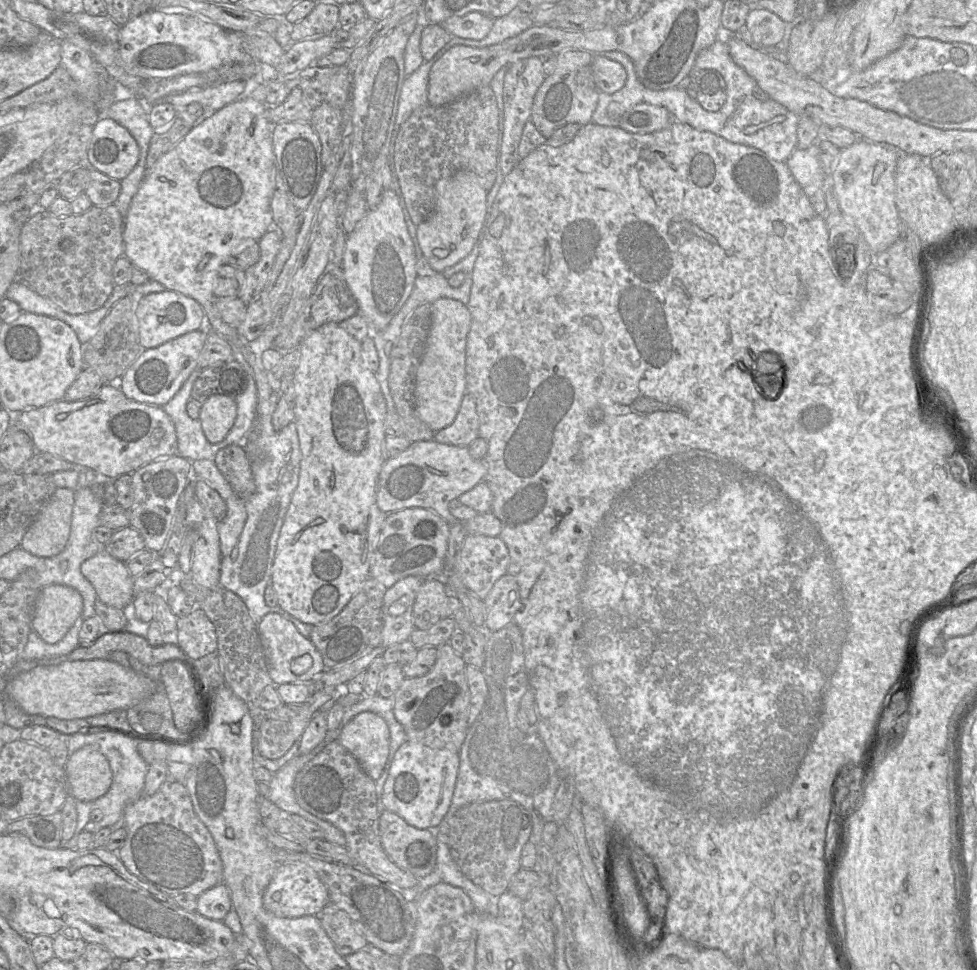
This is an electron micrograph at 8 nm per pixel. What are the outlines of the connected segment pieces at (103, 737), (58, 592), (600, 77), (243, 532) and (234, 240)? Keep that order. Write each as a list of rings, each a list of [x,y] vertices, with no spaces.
[[[86,731],[72,734],[67,739],[69,755],[85,746],[92,746],[100,751],[108,760],[113,775],[113,782],[109,791],[102,797],[94,801],[76,800],[76,809],[78,814],[77,827],[72,839],[60,845],[66,849],[76,849],[78,835],[84,831],[85,825],[90,821],[90,813],[94,809],[100,809],[103,818],[100,821],[101,827],[111,827],[123,818],[125,808],[143,795],[145,778],[148,772],[148,764],[142,758],[137,750],[137,743],[124,735],[109,731]]]
[[[51,584],[39,590],[31,629],[48,644],[59,642],[81,616],[83,600],[75,589]]]
[[[593,54],[592,74],[596,87],[605,93],[614,93],[620,90],[627,79],[625,68],[617,61],[601,54]]]
[[[292,421],[281,430],[275,431],[275,435],[268,437],[264,437],[261,425],[255,429],[264,439],[264,457],[251,461],[256,490],[250,497],[240,497],[214,461],[200,459],[192,462],[192,476],[215,489],[227,505],[227,514],[218,523],[221,553],[219,584],[242,599],[257,626],[265,615],[276,613],[292,622],[301,635],[309,638],[312,625],[301,622],[279,606],[269,607],[264,601],[265,589],[271,584],[279,533],[299,481],[301,450],[296,424]]]
[[[246,97],[244,99],[237,99],[236,101],[216,111],[204,121],[196,123],[182,140],[180,140],[170,151],[160,157],[151,168],[146,169],[145,179],[133,197],[124,218],[123,231],[123,240],[125,245],[124,255],[130,259],[132,264],[135,267],[145,271],[151,280],[161,283],[168,291],[181,293],[198,302],[204,310],[207,321],[213,331],[225,340],[232,347],[233,351],[239,351],[242,353],[247,362],[251,365],[257,386],[257,420],[261,417],[260,405],[264,401],[267,401],[274,393],[278,398],[277,403],[280,399],[279,394],[272,389],[269,383],[269,371],[263,366],[261,356],[267,349],[275,348],[274,339],[281,331],[278,331],[271,325],[271,327],[268,328],[260,337],[253,341],[246,340],[238,333],[235,327],[228,325],[222,320],[216,307],[216,297],[213,293],[213,289],[218,270],[225,264],[225,261],[230,253],[245,240],[258,241],[274,226],[271,211],[271,200],[276,190],[276,157],[273,151],[272,133],[276,124],[271,123],[265,117],[266,108],[267,106],[265,104],[253,98]]]

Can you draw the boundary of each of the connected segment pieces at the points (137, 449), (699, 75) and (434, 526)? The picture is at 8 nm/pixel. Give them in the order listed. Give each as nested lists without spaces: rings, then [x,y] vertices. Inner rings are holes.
[[[108,383],[95,395],[84,400],[60,400],[40,408],[24,410],[15,415],[13,425],[29,434],[36,451],[88,467],[112,479],[122,474],[132,474],[155,460],[179,454],[175,425],[163,407],[131,400],[120,389]]]
[[[713,69],[691,70],[687,93],[707,111],[716,112],[726,102],[726,83],[722,75]]]
[[[405,508],[388,513],[382,524],[370,564],[370,578],[387,589],[408,576],[442,578],[451,525],[425,508]]]

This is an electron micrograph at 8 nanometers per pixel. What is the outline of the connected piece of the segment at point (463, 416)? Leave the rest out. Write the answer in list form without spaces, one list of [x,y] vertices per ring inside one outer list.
[[[465,393],[454,421],[434,434],[433,440],[442,444],[468,447],[479,437],[479,418],[476,403],[470,393]]]

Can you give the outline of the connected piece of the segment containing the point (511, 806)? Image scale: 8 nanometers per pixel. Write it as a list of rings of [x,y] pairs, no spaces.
[[[494,800],[467,804],[446,819],[448,846],[460,871],[494,896],[506,892],[513,876],[521,869],[522,848],[532,832],[530,813],[515,801]]]

